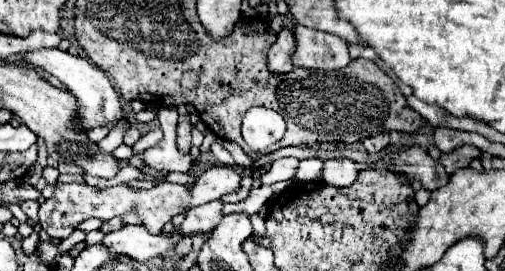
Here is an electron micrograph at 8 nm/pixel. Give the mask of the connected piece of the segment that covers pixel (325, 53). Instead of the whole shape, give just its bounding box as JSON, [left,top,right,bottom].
[292,26,350,70]

